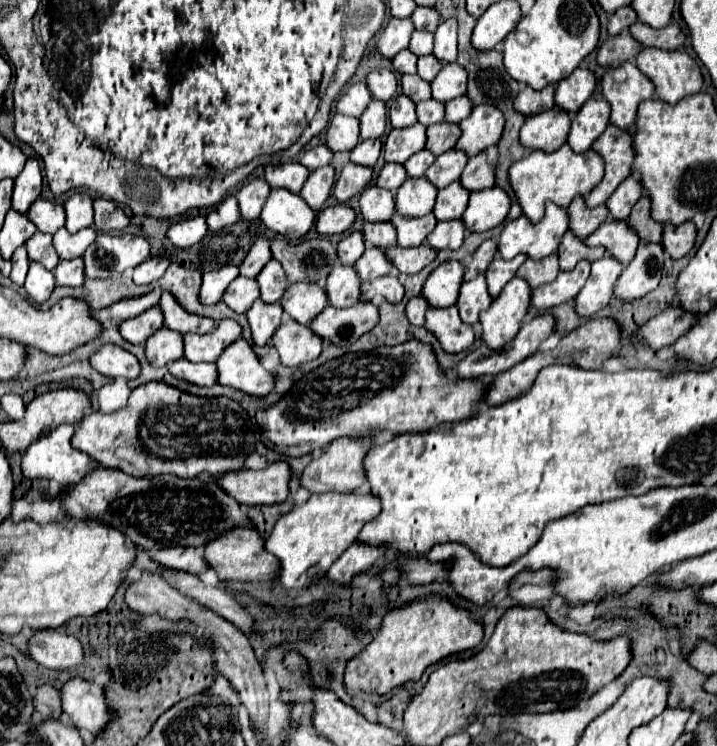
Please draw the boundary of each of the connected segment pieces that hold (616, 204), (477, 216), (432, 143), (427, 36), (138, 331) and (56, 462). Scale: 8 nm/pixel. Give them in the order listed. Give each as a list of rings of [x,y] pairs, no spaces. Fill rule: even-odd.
[[[632,175],[628,179],[624,179],[618,189],[612,193],[612,197],[606,201],[610,213],[614,219],[628,219],[636,199],[642,197],[642,187],[640,183],[636,183],[636,179],[632,179]]]
[[[490,187],[484,191],[474,191],[470,195],[468,209],[462,215],[462,221],[472,231],[488,231],[500,225],[510,211],[510,197],[500,187]]]
[[[434,123],[428,127],[426,131],[428,141],[426,141],[426,149],[430,149],[434,155],[440,155],[448,149],[452,149],[456,145],[456,141],[460,139],[460,125],[456,123]]]
[[[414,31],[408,49],[416,55],[428,55],[432,53],[432,43],[434,43],[434,35],[430,31]]]
[[[152,307],[138,317],[126,319],[120,323],[120,333],[130,343],[146,343],[148,335],[154,335],[164,325],[164,317],[160,315],[160,307]]]
[[[60,425],[52,433],[48,433],[48,435],[40,437],[38,441],[34,441],[24,451],[24,457],[22,457],[22,473],[26,477],[30,477],[30,479],[36,479],[36,477],[40,477],[40,479],[54,479],[60,485],[74,485],[80,479],[84,479],[90,473],[92,465],[96,467],[98,463],[92,457],[88,457],[84,451],[78,451],[78,449],[72,447],[70,439],[72,439],[74,433],[76,433],[76,429],[72,425]]]

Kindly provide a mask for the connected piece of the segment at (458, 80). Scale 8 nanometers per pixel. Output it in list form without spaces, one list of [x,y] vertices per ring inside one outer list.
[[[446,63],[432,81],[432,97],[446,103],[454,97],[466,95],[466,87],[468,73],[464,71],[464,67],[458,67],[458,63]]]

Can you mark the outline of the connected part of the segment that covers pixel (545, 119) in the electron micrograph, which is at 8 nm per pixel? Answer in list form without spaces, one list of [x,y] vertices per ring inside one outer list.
[[[552,107],[540,115],[530,115],[526,119],[524,127],[520,129],[520,141],[530,149],[556,151],[568,141],[570,125],[570,115],[560,107]]]

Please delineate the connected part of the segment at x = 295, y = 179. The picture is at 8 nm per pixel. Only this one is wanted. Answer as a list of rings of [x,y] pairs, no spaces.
[[[284,163],[284,165],[274,165],[274,167],[268,165],[264,173],[272,189],[286,187],[292,193],[298,193],[310,175],[308,167],[304,167],[302,163]]]

